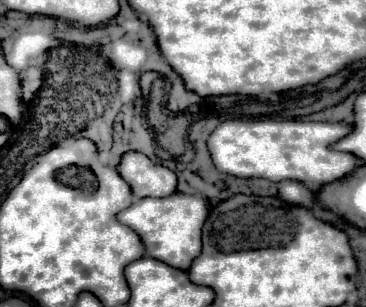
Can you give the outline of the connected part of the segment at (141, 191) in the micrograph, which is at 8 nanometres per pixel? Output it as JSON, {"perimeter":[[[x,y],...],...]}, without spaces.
{"perimeter":[[[124,152],[118,164],[118,172],[130,184],[136,198],[162,198],[176,192],[176,174],[140,152]]]}

